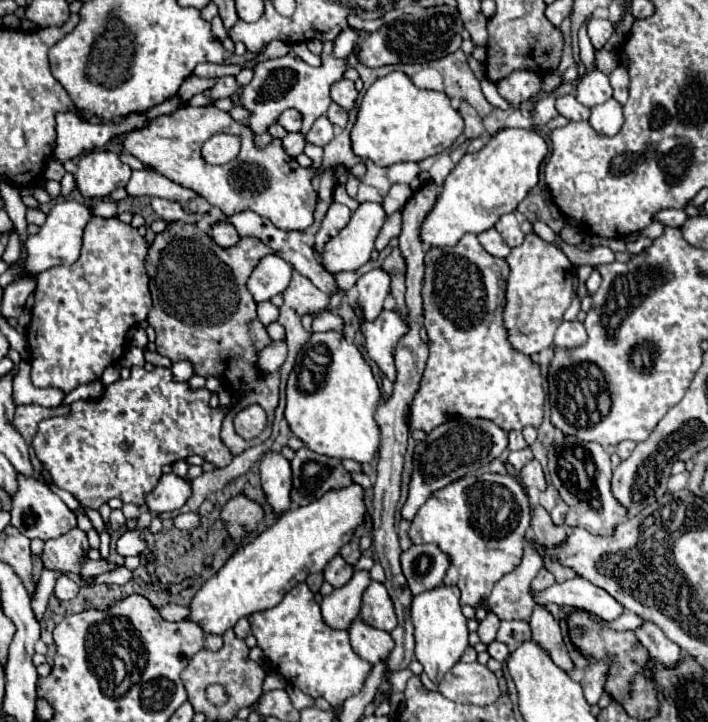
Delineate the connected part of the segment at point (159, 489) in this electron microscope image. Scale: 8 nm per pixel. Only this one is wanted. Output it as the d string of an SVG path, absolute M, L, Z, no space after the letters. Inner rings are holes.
M163 474L155 490L147 494L145 506L149 512L155 512L155 514L173 512L173 510L179 510L189 496L191 496L191 484L185 478L179 478L175 474Z

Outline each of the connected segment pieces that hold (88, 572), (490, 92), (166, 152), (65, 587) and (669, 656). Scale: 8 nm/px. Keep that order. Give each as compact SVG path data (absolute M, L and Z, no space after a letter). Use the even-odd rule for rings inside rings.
M103 558L101 560L85 560L83 566L81 566L81 570L79 570L79 576L81 578L93 578L93 576L105 574L105 572L109 572L113 568L117 568L117 566L111 564L111 562L105 562Z
M487 76L481 80L481 90L483 90L483 94L485 94L485 98L495 106L495 108L507 108L509 104L499 96L499 92L497 92L497 88L495 88L495 84L493 82L487 82Z
M187 104L177 112L161 116L149 126L127 134L123 148L147 168L157 170L183 188L195 190L225 216L237 214L239 210L251 210L271 220L273 226L279 226L279 230L305 230L313 224L313 210L317 202L317 194L311 186L313 170L301 168L295 158L287 156L279 140L273 140L265 150L257 150L253 146L253 132L215 106L193 108ZM219 132L239 134L241 152L225 166L211 166L201 158L201 146L209 140L209 136Z
M61 576L61 578L57 580L57 584L55 584L55 596L57 596L59 600L71 600L71 598L77 596L79 590L79 584L73 582L73 580L67 578L67 576Z
M645 622L639 630L635 630L639 642L649 650L651 658L655 658L661 666L677 666L681 658L681 648L671 642L663 630L659 630L653 622Z

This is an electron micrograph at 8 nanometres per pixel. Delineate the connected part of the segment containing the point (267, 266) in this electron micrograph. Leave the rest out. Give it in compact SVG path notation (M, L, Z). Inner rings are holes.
M277 254L265 256L253 270L247 284L255 302L271 300L275 294L281 294L289 286L291 272L293 272L293 266L283 258L279 258Z

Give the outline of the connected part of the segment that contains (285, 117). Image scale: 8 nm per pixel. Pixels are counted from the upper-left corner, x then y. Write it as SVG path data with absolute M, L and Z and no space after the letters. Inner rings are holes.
M285 110L279 116L279 124L287 130L287 132L299 132L301 130L301 114L297 110Z

